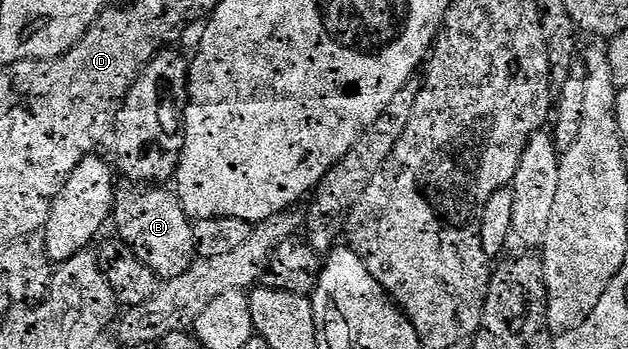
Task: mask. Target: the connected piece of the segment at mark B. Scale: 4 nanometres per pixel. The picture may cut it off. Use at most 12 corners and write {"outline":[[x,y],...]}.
{"outline":[[162,186],[119,187],[117,235],[163,281],[196,259],[195,225]]}

